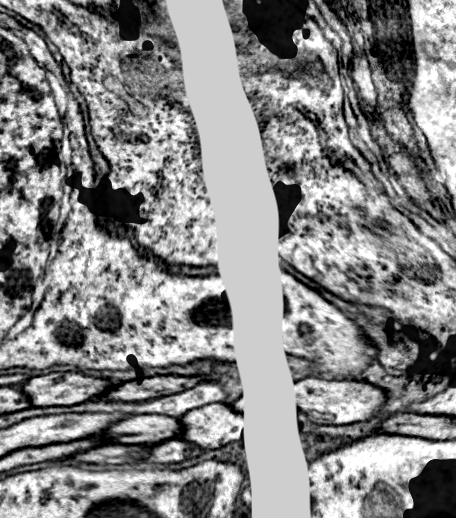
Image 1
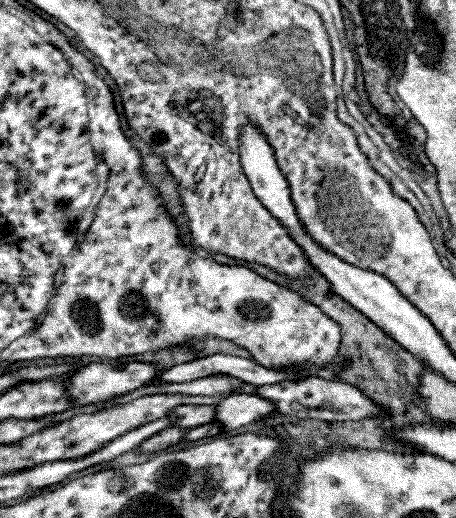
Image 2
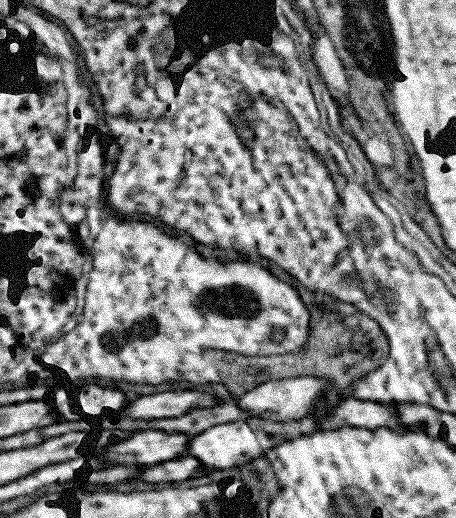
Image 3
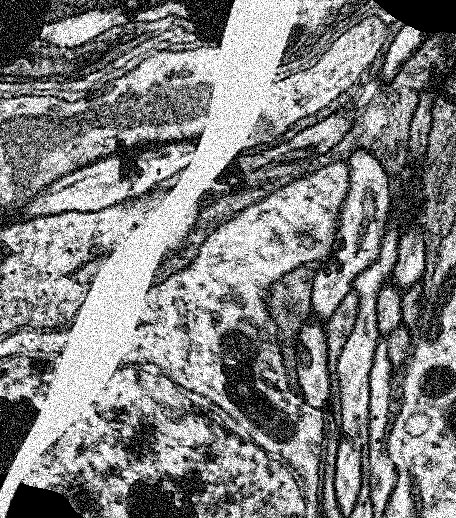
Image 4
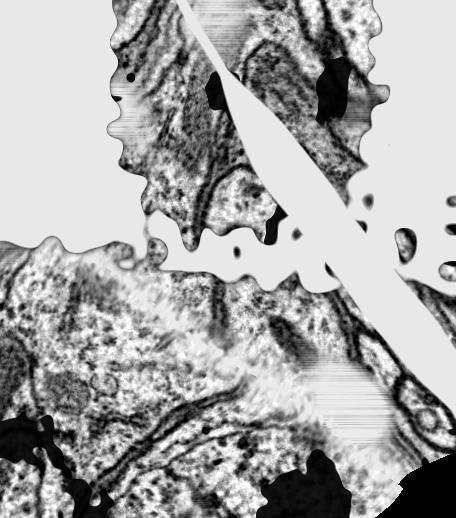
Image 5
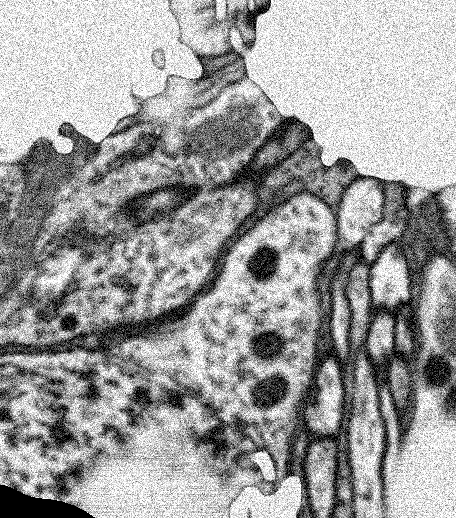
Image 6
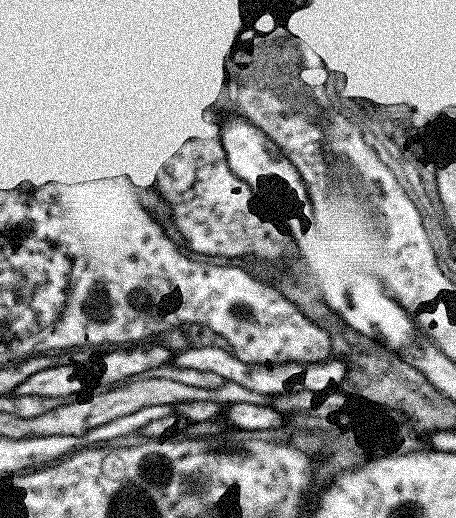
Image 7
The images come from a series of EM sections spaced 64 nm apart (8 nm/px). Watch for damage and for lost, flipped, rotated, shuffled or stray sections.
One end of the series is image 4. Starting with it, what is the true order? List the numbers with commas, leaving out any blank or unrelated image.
4, 7, 2, 6, 1, 3, 5

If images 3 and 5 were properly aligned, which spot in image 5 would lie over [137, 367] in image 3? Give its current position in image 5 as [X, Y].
[319, 322]

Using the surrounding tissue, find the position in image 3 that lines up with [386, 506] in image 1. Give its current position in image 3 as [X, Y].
[357, 507]

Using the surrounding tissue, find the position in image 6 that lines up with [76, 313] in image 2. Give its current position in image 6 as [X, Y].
[260, 401]

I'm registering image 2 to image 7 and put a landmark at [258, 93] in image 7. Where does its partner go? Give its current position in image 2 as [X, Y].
[271, 80]

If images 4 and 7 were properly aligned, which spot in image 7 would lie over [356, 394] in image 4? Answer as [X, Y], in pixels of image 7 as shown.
[127, 399]

